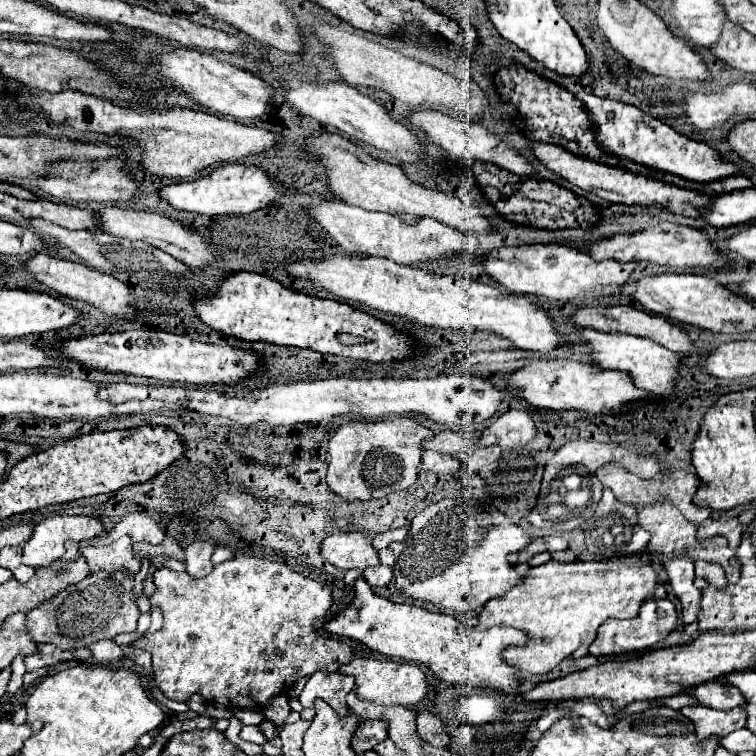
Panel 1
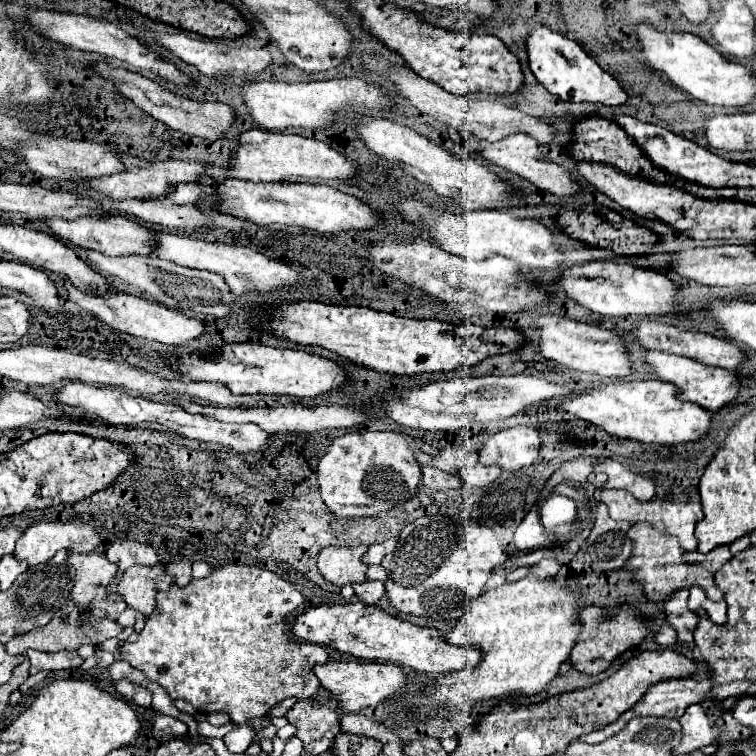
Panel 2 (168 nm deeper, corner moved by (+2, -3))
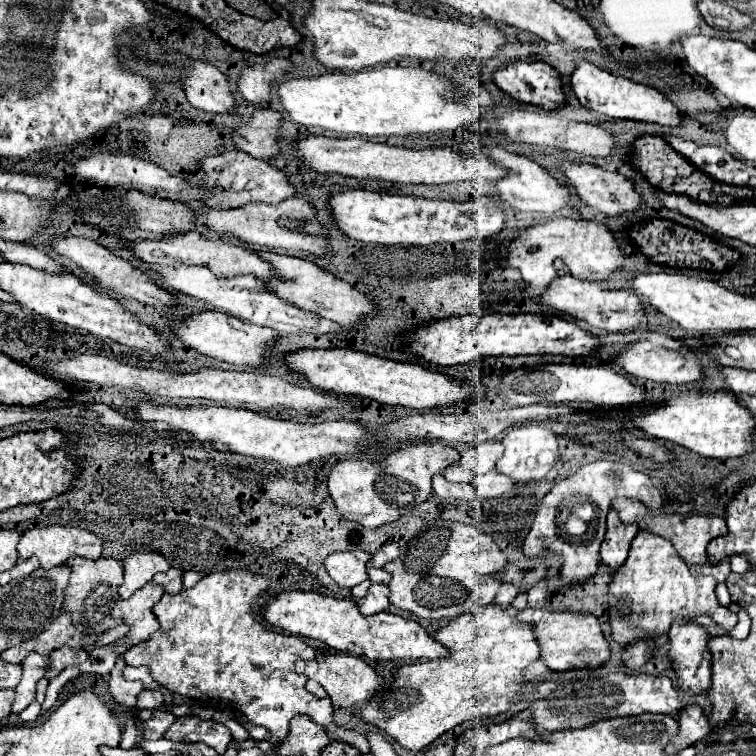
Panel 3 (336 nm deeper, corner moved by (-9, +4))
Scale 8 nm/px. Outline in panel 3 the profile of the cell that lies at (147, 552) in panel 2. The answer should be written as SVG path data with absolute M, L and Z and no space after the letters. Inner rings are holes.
M136 553L124 559L124 583L118 589L120 599L128 599L136 589L146 585L156 573L168 571L170 565L160 553Z

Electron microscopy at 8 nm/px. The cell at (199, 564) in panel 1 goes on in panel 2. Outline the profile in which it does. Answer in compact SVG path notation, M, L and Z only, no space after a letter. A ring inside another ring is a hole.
M179 560L179 562L171 562L167 566L167 570L175 576L177 584L189 584L191 582L191 562L189 560Z

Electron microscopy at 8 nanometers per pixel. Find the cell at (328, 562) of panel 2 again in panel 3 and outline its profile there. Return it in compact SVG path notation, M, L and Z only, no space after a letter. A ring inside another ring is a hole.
M346 551L346 553L332 553L326 557L324 567L328 575L334 579L338 587L352 589L354 585L368 579L366 563L372 559L370 553L364 551Z

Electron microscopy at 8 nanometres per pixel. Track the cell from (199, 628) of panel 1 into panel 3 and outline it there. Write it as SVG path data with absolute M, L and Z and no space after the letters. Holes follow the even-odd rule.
M228 571L212 573L188 591L162 595L160 603L152 607L160 629L148 641L128 649L124 661L134 667L148 667L154 681L174 693L208 707L240 711L252 723L266 727L276 739L284 739L288 735L292 717L308 715L312 721L332 731L334 739L348 742L361 754L370 753L365 736L332 723L330 697L316 699L310 695L304 689L308 677L294 671L296 659L310 659L316 651L300 637L290 633L272 633L260 623L260 597L270 583L270 579L248 571Z

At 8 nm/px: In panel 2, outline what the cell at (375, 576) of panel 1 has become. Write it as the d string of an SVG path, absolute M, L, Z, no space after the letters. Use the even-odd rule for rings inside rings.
M365 580L361 584L353 584L355 594L359 596L361 602L365 604L377 604L379 598L385 594L385 584L381 580Z

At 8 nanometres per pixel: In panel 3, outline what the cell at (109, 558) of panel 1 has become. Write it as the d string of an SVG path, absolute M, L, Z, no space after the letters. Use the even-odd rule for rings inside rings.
M72 557L72 561L68 561L68 567L72 569L72 575L70 575L68 587L64 589L62 609L70 613L74 629L84 635L98 635L120 625L120 621L112 619L110 611L118 599L118 587L122 585L122 575L124 575L122 563L116 559L104 559L104 557L96 561L90 561L84 557Z

